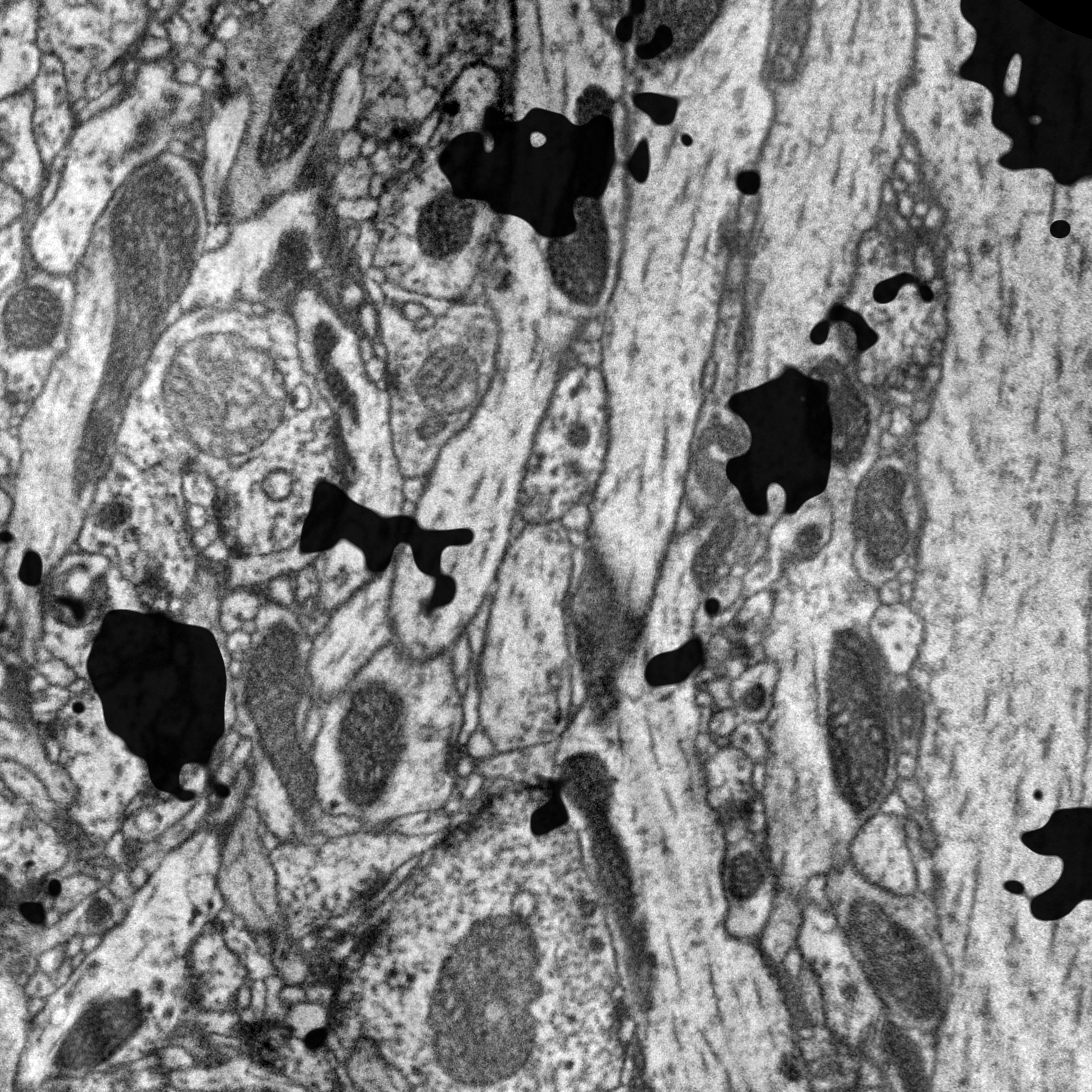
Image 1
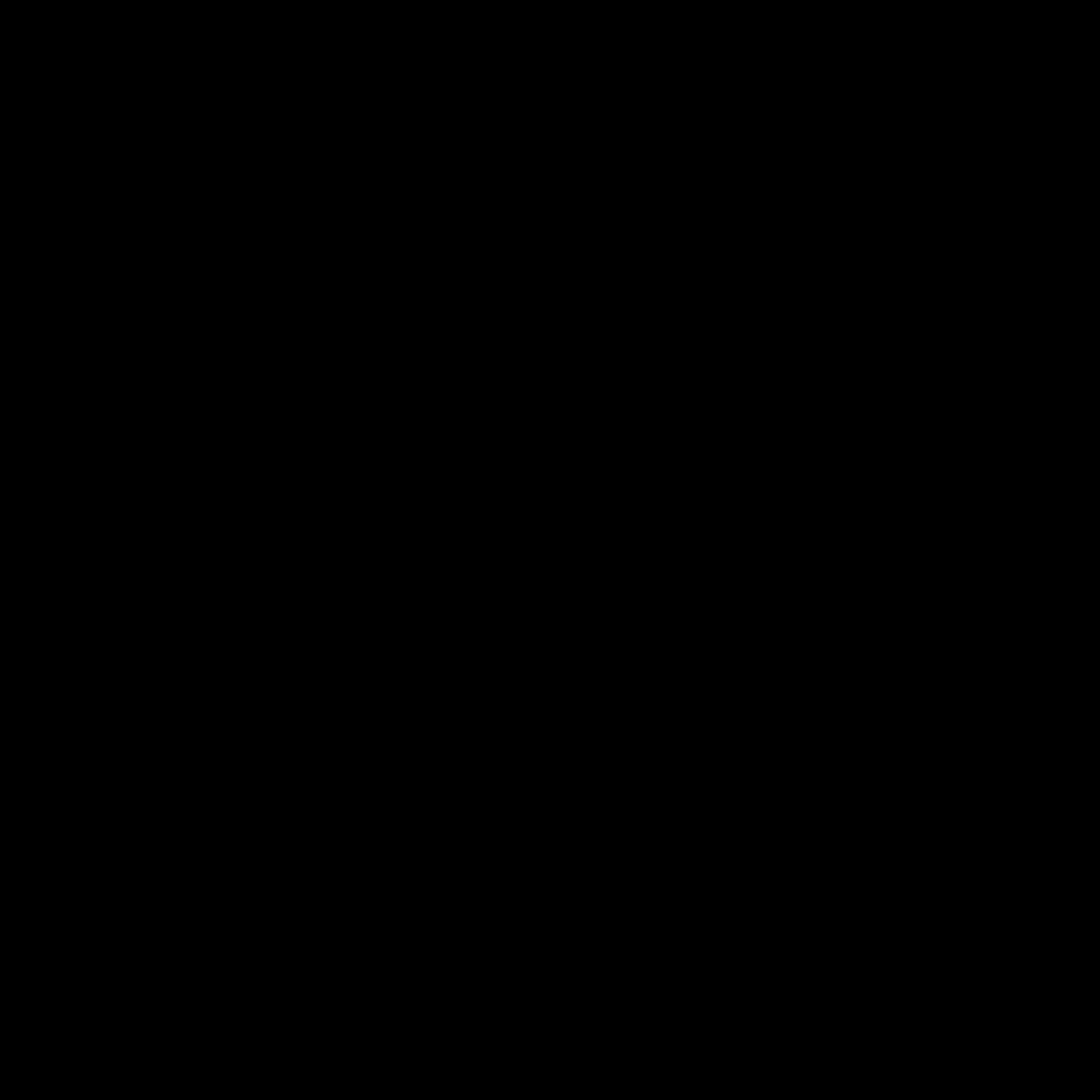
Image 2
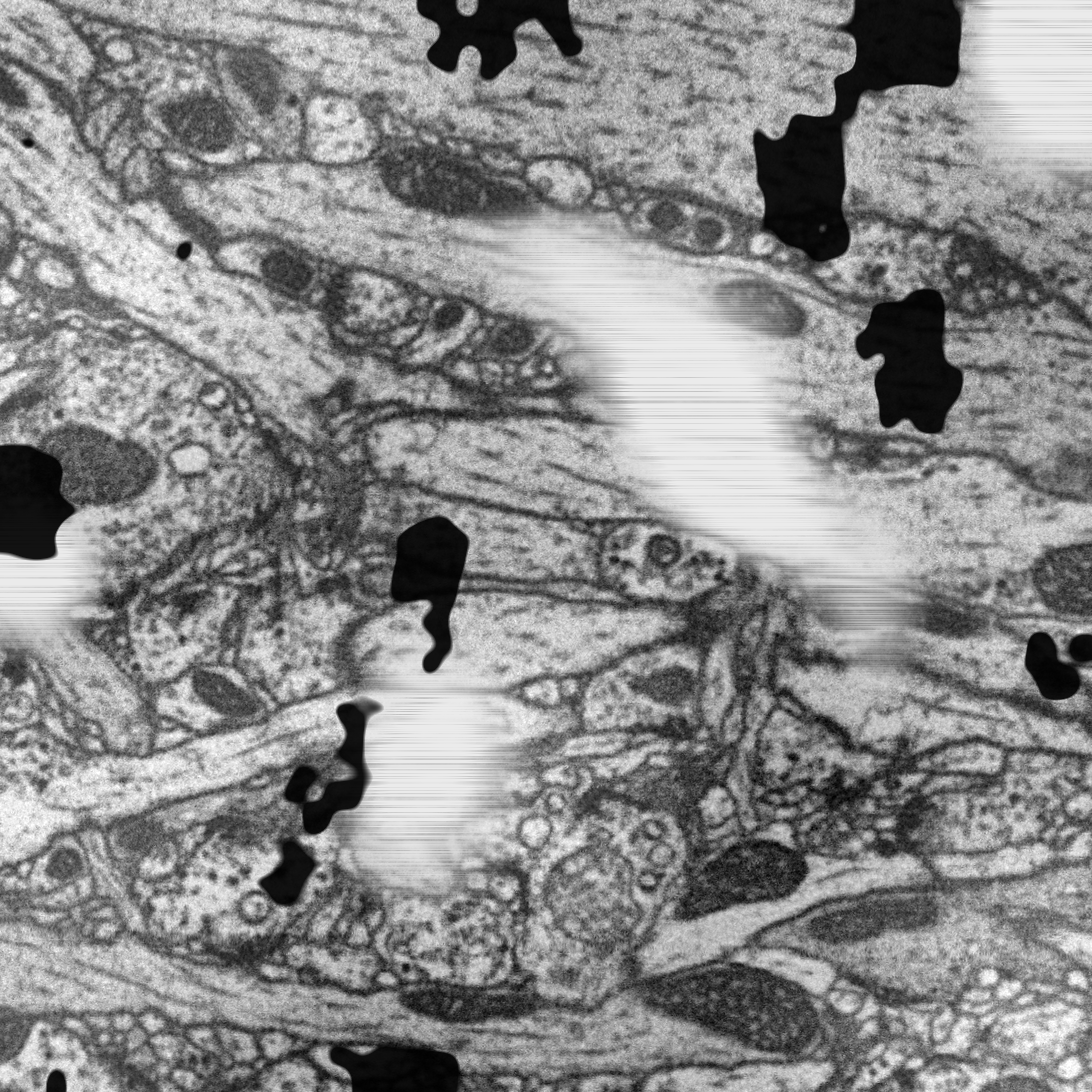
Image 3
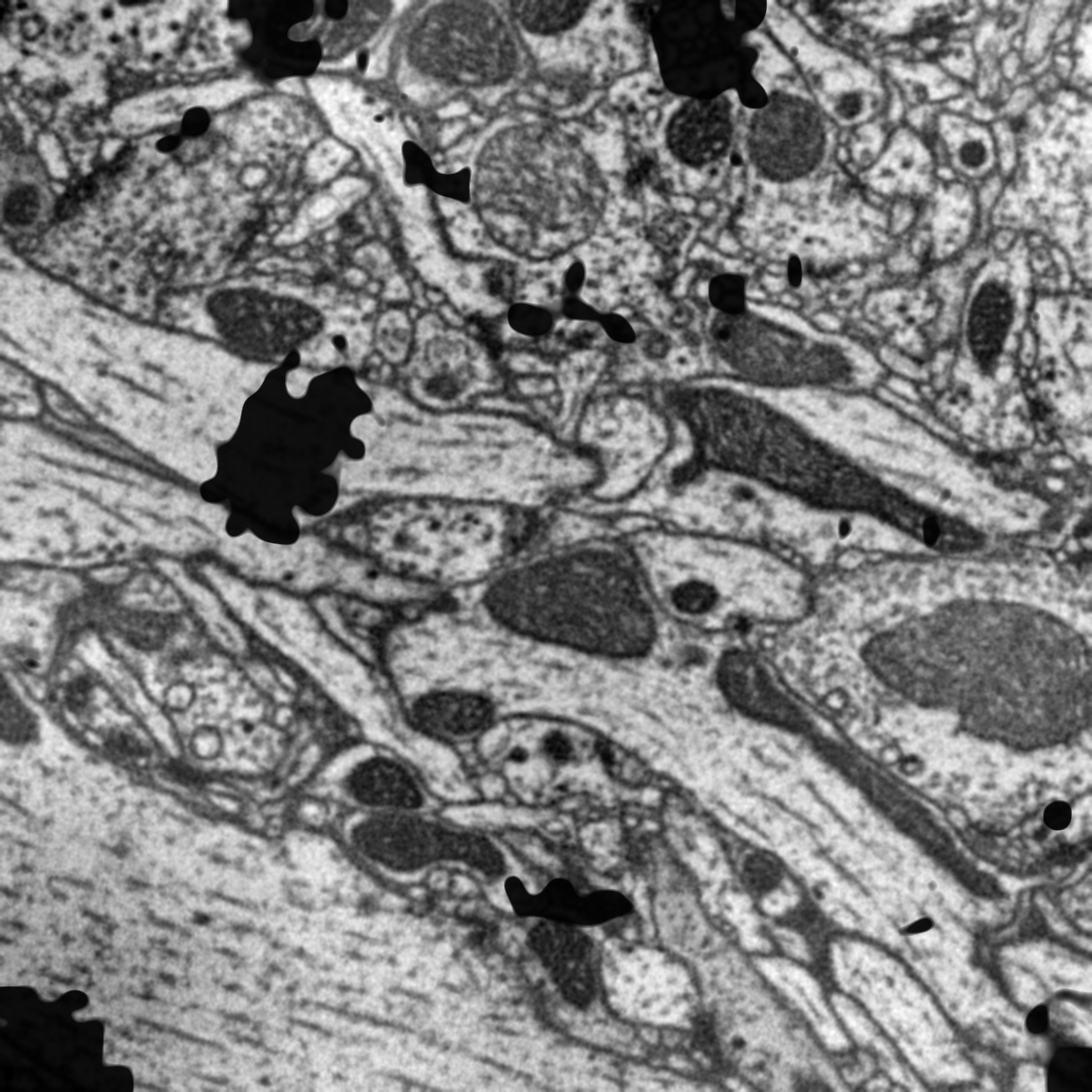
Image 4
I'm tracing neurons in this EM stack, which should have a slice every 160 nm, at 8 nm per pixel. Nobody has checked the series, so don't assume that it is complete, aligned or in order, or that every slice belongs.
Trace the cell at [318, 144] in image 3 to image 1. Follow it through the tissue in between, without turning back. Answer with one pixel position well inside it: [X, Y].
[881, 853]

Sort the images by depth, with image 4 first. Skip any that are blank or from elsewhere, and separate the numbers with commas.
4, 1, 3

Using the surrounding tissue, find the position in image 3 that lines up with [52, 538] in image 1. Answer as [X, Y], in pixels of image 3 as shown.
[407, 1020]

